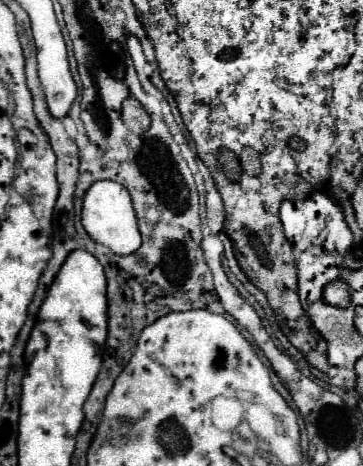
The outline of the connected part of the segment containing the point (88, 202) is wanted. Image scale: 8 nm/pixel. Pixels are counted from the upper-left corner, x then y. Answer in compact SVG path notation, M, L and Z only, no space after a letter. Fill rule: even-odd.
M98 180L86 190L82 200L82 226L94 242L108 246L114 254L132 254L142 244L130 194L122 184L112 180Z

